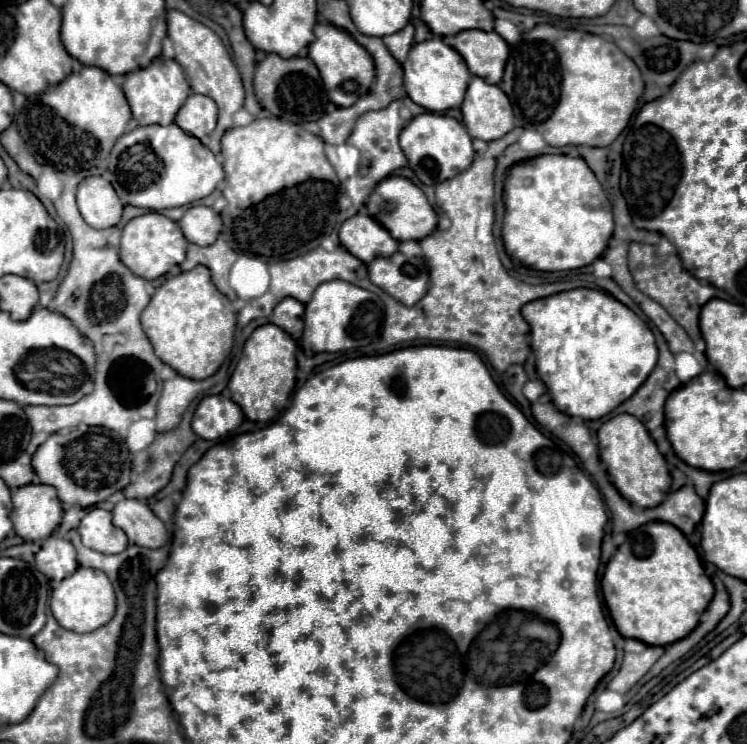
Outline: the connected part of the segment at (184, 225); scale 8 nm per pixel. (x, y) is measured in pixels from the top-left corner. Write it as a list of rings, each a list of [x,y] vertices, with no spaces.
[[[193,205],[185,211],[179,225],[187,241],[207,247],[217,239],[221,231],[221,217],[219,213],[215,213],[213,209],[205,205]]]

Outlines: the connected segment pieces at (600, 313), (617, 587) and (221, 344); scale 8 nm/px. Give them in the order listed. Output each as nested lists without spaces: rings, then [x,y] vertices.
[[[571,289],[543,299],[529,301],[521,309],[531,327],[531,351],[535,355],[537,375],[547,385],[551,401],[561,413],[595,421],[629,399],[657,363],[655,337],[647,323],[627,305],[599,289]]]
[[[647,523],[643,527],[639,527],[637,531],[633,531],[627,541],[615,551],[615,555],[611,557],[611,561],[605,567],[603,579],[601,579],[601,591],[603,591],[603,599],[605,605],[609,609],[609,615],[617,627],[617,631],[623,637],[629,639],[637,639],[643,641],[647,645],[671,645],[683,637],[687,637],[701,613],[707,609],[711,597],[713,597],[713,583],[711,579],[705,575],[699,557],[695,553],[695,549],[687,543],[685,535],[673,527],[671,523]]]
[[[197,265],[191,271],[183,271],[171,279],[167,279],[151,297],[151,303],[141,313],[141,325],[147,333],[149,341],[155,347],[155,355],[171,365],[179,375],[187,375],[191,379],[205,379],[213,375],[233,347],[233,333],[235,333],[235,317],[237,311],[233,303],[213,285],[211,271],[205,265]]]

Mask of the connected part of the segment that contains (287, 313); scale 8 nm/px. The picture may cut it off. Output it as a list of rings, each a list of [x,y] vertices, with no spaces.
[[[287,297],[273,309],[271,323],[285,329],[285,333],[289,333],[289,335],[301,333],[303,331],[303,309],[305,309],[305,305],[301,301]]]

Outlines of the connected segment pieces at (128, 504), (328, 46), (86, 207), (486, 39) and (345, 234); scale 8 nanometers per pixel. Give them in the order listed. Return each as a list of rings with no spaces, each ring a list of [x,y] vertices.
[[[125,499],[115,505],[113,525],[125,531],[129,543],[147,549],[159,549],[169,539],[165,525],[143,501],[137,499]]]
[[[317,23],[313,31],[315,41],[309,45],[309,59],[317,65],[321,73],[327,97],[337,107],[351,107],[371,89],[375,77],[373,57],[369,57],[369,53],[361,45],[357,45],[357,41],[353,41],[353,37],[349,37],[349,33],[345,33],[343,29],[337,29],[327,23]]]
[[[85,177],[77,189],[77,207],[93,229],[107,229],[121,221],[123,205],[103,177]]]
[[[469,29],[453,37],[445,37],[445,43],[461,53],[473,75],[489,83],[501,81],[509,47],[495,31],[487,33],[479,29]]]
[[[361,213],[349,217],[341,225],[341,229],[339,229],[339,241],[341,241],[341,245],[351,255],[355,255],[357,259],[361,259],[365,263],[371,263],[375,257],[391,257],[399,249],[399,241],[393,241],[393,237],[389,237],[389,231],[381,223],[377,223],[369,215],[361,215]]]

